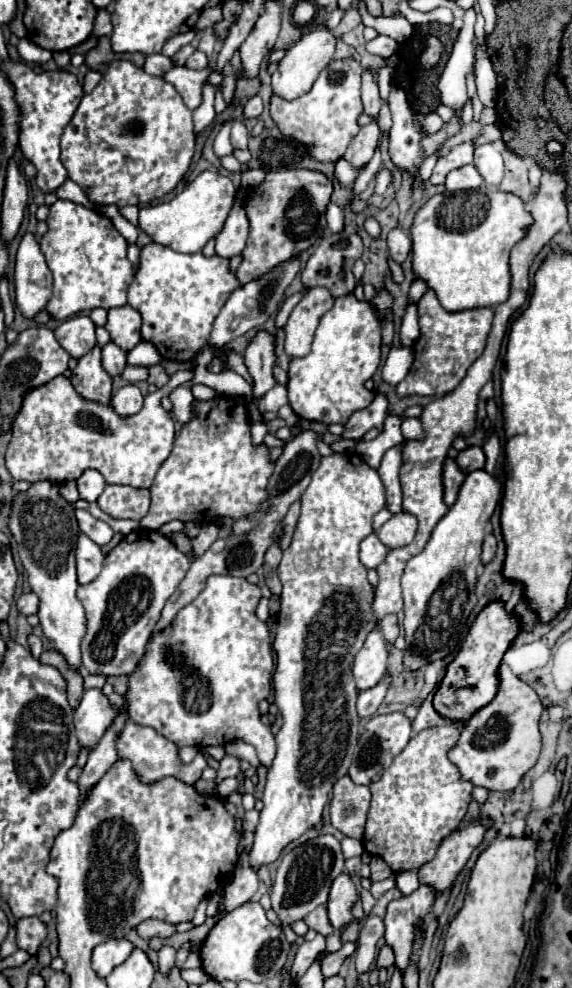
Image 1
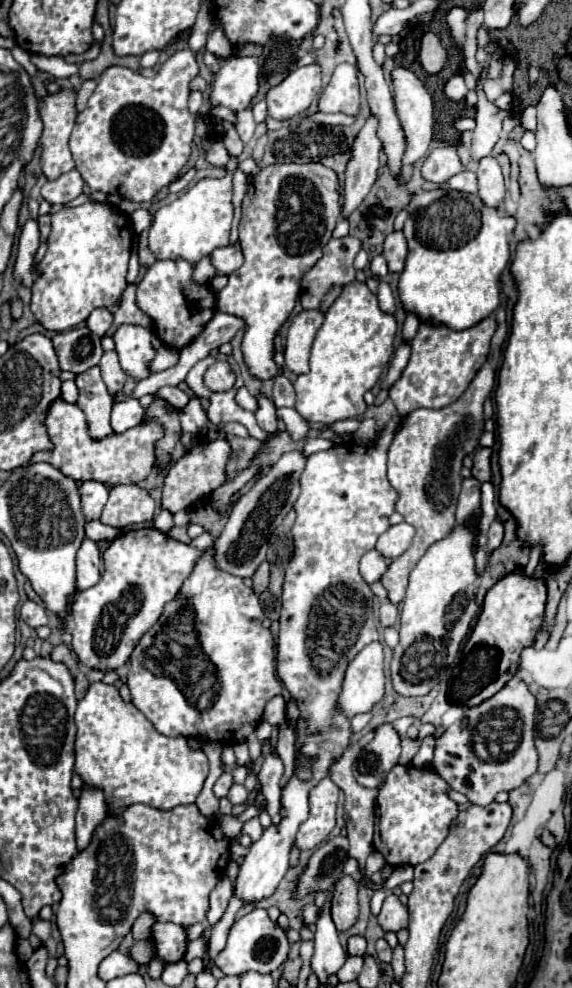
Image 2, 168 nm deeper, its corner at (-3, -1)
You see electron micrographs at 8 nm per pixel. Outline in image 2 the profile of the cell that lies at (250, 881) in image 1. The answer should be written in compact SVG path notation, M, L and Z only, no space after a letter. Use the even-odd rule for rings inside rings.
M208 927L208 929L202 933L200 939L188 943L188 949L186 949L184 961L192 961L194 957L204 957L204 949L206 949L206 941L210 939L210 933L212 933L212 927Z

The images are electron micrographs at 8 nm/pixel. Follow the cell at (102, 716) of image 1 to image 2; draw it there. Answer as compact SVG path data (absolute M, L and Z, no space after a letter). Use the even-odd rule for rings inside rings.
M92 683L84 699L78 701L76 715L76 763L74 773L92 789L104 791L106 807L112 817L134 803L156 809L190 805L202 791L208 777L204 751L188 747L186 737L166 737L132 705L122 701L114 685Z

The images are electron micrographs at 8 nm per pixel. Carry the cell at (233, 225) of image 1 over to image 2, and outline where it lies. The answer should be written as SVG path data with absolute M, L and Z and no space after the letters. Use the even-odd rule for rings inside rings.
M238 243L214 249L210 259L212 259L212 265L216 269L216 275L230 275L230 273L234 273L244 261L242 249L240 249Z

